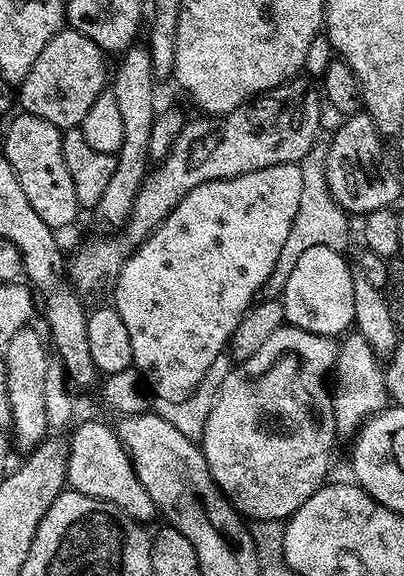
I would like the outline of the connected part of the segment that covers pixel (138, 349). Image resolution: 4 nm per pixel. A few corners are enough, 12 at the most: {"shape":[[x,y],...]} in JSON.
{"shape":[[290,162],[193,188],[114,284],[133,365],[185,401],[300,208]]}

